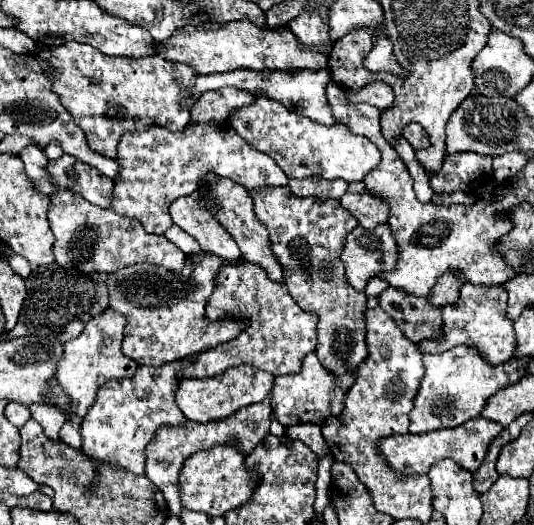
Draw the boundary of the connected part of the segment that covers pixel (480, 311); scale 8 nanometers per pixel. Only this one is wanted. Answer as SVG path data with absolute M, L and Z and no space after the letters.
M465 284L461 288L461 298L455 306L443 308L443 326L439 338L425 338L419 342L421 354L439 354L445 350L451 350L459 344L471 346L479 350L479 356L487 360L487 364L497 366L503 362L509 362L515 350L515 332L513 332L513 320L507 318L507 294L501 286L475 286Z

